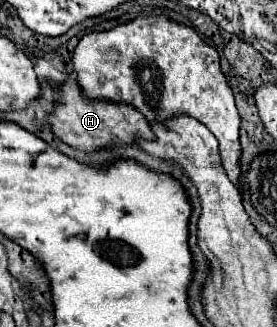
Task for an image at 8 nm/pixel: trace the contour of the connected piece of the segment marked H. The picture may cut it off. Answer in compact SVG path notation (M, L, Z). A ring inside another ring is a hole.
M66 79L62 85L58 85L56 91L58 101L54 101L54 109L48 115L48 123L52 125L52 133L72 147L92 151L110 143L130 143L136 135L144 139L154 139L154 133L150 131L146 117L128 103L90 99L84 95L76 79Z

